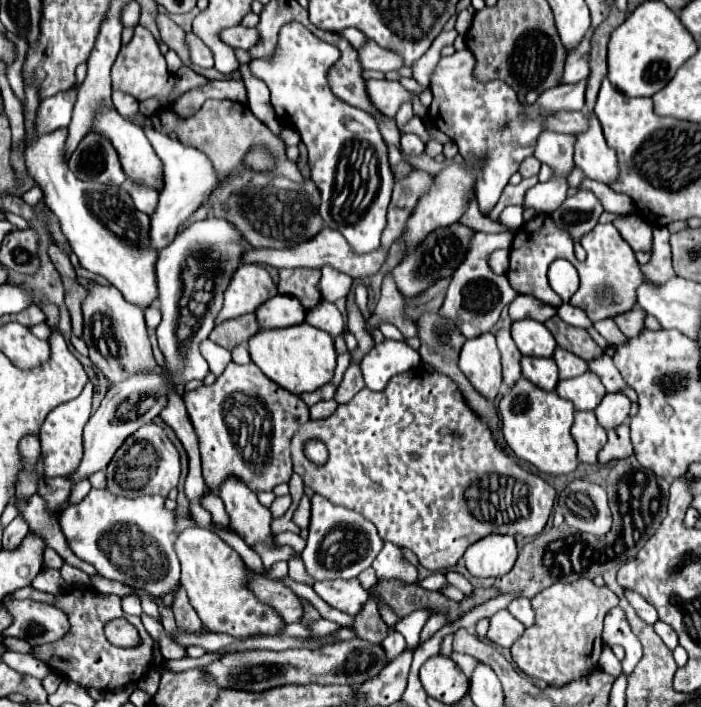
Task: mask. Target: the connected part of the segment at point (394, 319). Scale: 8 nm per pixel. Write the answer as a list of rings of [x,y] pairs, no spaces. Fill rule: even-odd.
[[[390,270],[384,274],[384,282],[382,282],[382,296],[374,308],[372,318],[366,322],[366,328],[378,326],[378,322],[392,322],[402,334],[404,338],[414,338],[416,336],[416,322],[410,322],[402,310],[404,298],[396,288],[396,282],[392,280]]]

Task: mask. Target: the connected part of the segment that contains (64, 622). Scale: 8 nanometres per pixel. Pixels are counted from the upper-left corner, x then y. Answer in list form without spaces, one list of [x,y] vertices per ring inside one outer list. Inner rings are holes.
[[[8,598],[2,602],[12,616],[12,624],[2,632],[4,636],[18,636],[34,646],[56,642],[68,634],[68,616],[54,604]]]

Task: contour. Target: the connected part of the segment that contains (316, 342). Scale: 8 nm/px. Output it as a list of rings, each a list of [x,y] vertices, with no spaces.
[[[302,322],[298,326],[276,328],[276,330],[260,330],[256,336],[248,340],[252,362],[278,386],[286,388],[292,394],[312,392],[332,380],[332,372],[336,366],[334,340],[328,332]]]

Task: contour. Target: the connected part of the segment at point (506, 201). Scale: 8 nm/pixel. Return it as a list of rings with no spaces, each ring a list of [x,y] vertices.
[[[538,176],[526,178],[526,180],[522,180],[518,186],[508,184],[508,186],[504,188],[504,192],[502,192],[500,202],[498,202],[498,204],[496,204],[496,208],[488,214],[488,218],[498,220],[498,214],[502,212],[502,208],[504,208],[504,206],[510,206],[510,204],[522,204],[522,200],[524,200],[524,192],[526,192],[530,186],[534,186],[534,184],[538,184]]]

